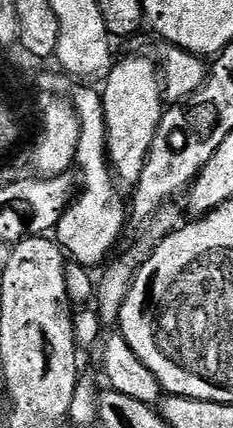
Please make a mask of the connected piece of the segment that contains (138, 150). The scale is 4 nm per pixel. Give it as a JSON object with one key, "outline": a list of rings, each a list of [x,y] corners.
{"outline":[[[146,56],[119,59],[105,76],[103,84],[106,85],[103,86],[100,97],[106,115],[104,148],[108,153],[113,175],[130,186],[137,185],[144,170],[164,111],[164,85],[160,79],[160,68],[151,57],[150,60]]]}

